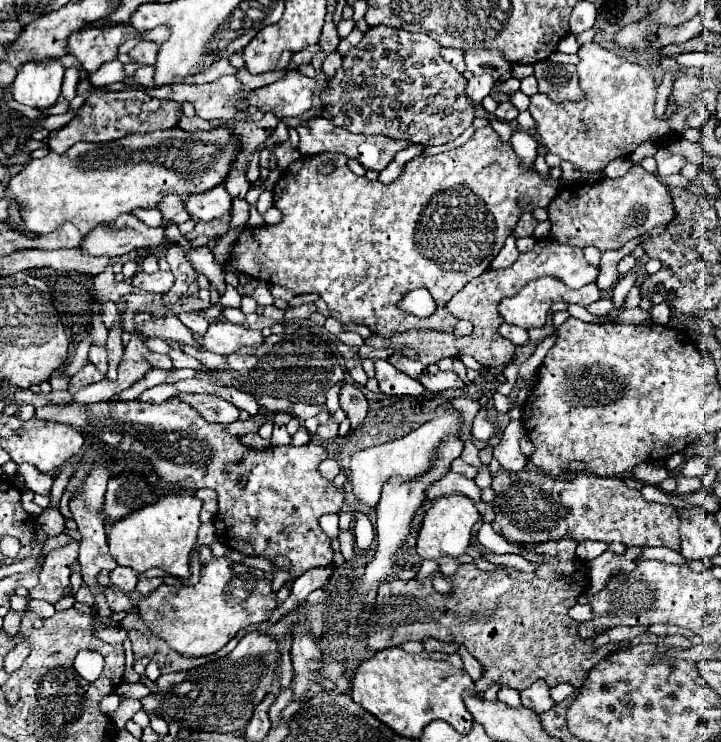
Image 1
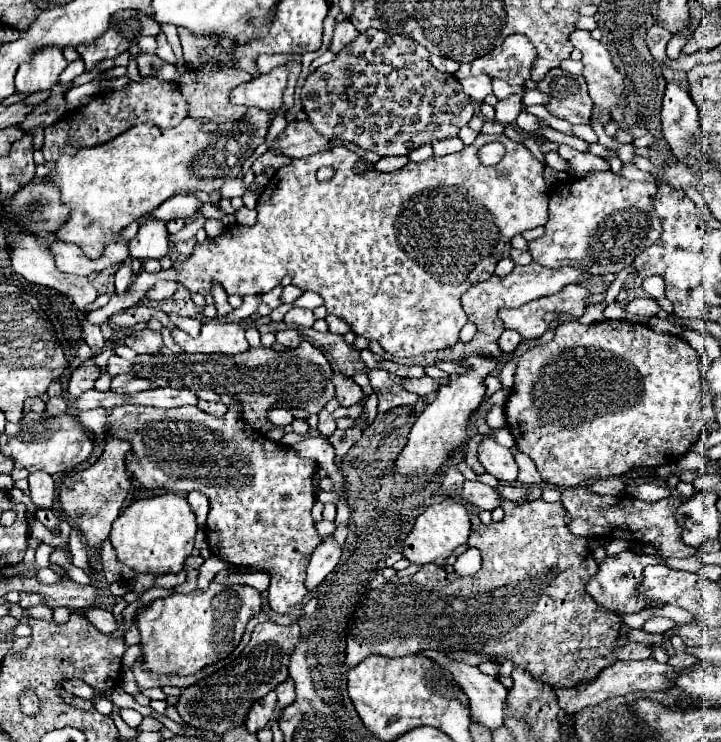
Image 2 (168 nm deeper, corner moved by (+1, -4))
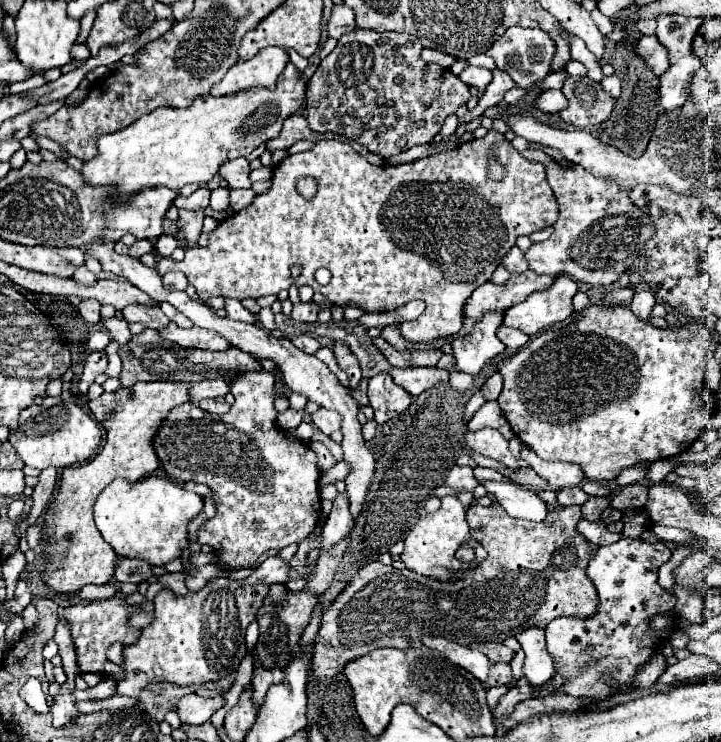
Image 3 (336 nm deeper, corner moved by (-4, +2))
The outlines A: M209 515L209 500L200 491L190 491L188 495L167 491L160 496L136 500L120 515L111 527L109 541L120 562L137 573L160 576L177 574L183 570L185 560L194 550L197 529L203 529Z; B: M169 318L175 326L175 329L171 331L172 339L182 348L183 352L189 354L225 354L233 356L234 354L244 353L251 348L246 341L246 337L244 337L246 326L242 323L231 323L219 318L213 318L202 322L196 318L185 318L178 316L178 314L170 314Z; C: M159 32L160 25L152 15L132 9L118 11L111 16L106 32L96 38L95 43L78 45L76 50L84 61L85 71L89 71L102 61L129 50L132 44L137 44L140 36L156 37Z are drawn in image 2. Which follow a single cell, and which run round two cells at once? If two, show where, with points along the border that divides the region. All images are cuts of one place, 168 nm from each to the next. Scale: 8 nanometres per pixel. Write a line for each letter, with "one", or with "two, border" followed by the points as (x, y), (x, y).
A: two, border (185, 495), (185, 500), (196, 518), (196, 525), (198, 527)
B: two, border (203, 322), (199, 333), (194, 336), (190, 336), (177, 327), (175, 328)
C: one

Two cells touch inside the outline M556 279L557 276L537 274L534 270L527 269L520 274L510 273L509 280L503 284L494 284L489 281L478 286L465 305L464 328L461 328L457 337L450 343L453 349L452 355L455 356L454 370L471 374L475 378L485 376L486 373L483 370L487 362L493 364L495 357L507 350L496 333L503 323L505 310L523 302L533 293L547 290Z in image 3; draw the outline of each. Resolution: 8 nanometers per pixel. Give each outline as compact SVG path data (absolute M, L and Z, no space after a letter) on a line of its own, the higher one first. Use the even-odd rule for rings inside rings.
M527 269L520 274L510 273L509 280L503 284L490 281L481 284L472 292L465 305L464 328L461 328L457 337L469 336L484 314L504 313L507 308L523 302L533 293L547 290L556 279L557 276L537 274L534 270Z
M499 312L486 313L469 336L452 340L454 370L471 374L475 378L485 376L483 370L487 362L493 364L495 357L507 350L496 333L503 323L503 315Z

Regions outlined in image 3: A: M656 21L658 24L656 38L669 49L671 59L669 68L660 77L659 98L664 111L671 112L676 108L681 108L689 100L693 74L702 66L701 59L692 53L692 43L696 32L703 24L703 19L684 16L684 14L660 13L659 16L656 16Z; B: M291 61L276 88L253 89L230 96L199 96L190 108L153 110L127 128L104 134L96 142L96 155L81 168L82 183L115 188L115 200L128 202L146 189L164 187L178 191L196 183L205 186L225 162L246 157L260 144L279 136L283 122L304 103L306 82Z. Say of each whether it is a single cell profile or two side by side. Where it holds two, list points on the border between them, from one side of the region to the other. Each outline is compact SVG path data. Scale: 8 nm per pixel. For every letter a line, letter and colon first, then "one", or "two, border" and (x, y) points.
A: one
B: one

